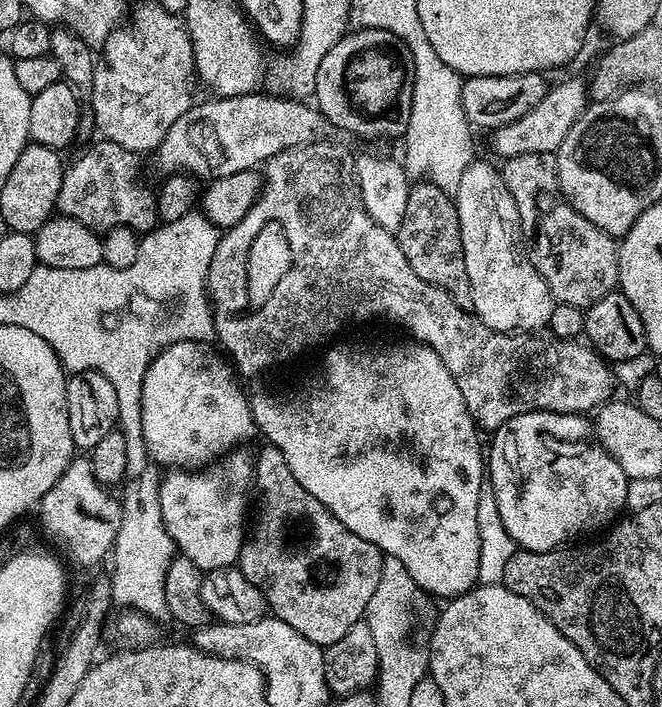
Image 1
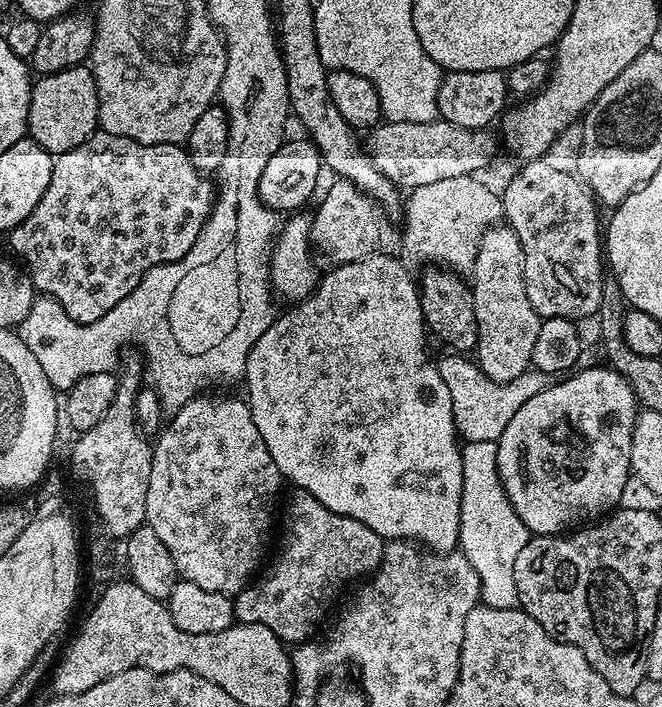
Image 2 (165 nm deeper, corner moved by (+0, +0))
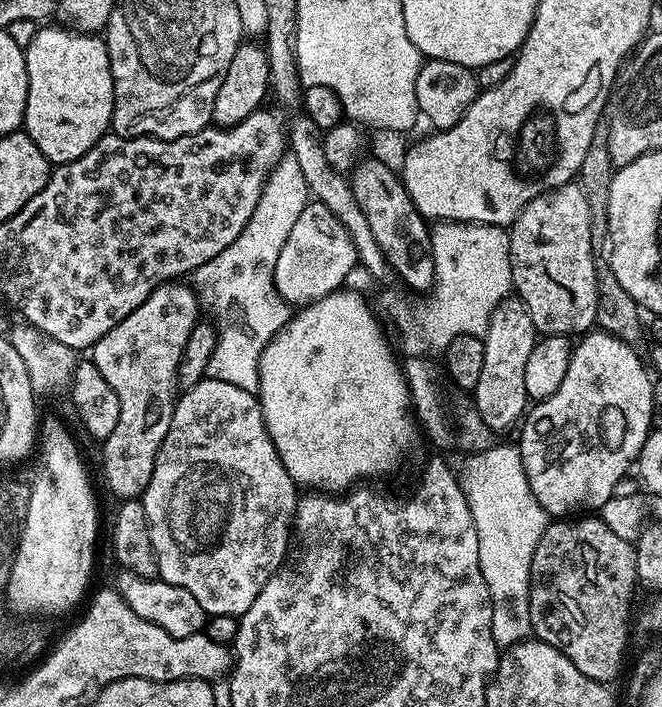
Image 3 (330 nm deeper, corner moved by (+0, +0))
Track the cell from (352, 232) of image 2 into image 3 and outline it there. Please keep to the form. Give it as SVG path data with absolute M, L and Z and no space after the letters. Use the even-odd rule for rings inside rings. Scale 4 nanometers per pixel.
M310 202L302 210L298 222L290 229L290 235L278 254L274 270L276 292L281 300L294 308L301 308L320 301L344 285L348 272L358 264L357 251L342 226L330 210L319 202Z

